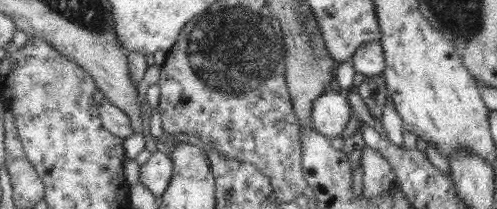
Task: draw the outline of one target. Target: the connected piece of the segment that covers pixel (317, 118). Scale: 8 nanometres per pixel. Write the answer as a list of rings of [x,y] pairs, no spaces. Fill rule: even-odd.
[[[323,93],[313,101],[312,126],[331,139],[339,137],[351,116],[351,106],[344,93]]]

